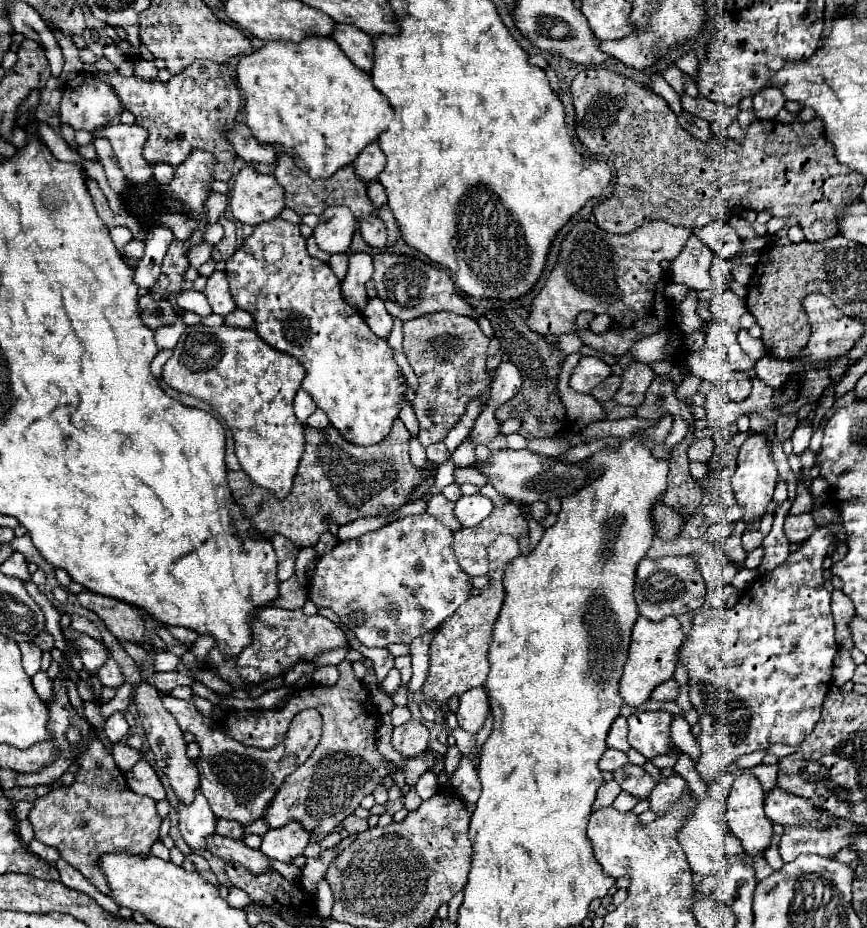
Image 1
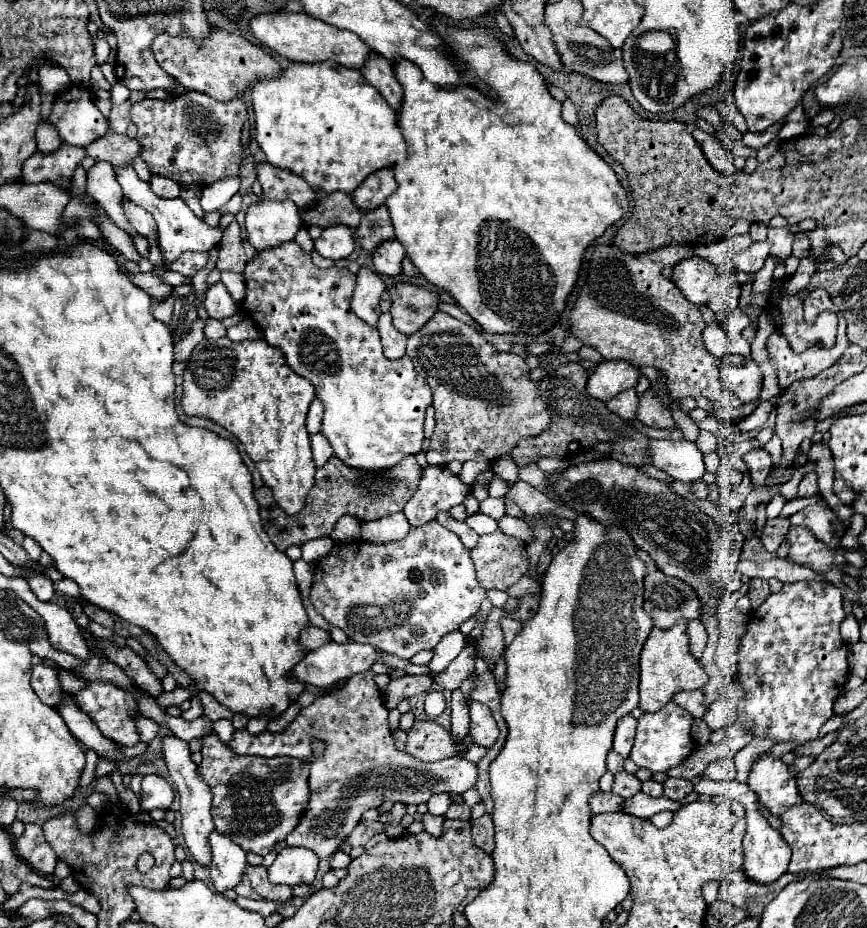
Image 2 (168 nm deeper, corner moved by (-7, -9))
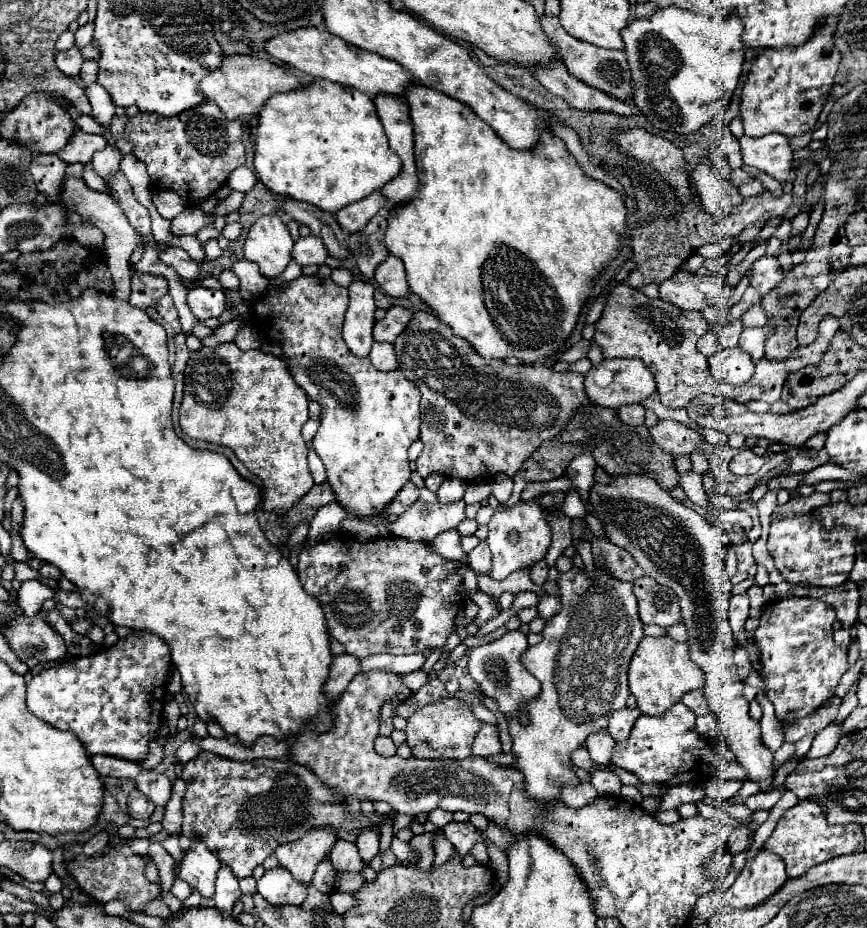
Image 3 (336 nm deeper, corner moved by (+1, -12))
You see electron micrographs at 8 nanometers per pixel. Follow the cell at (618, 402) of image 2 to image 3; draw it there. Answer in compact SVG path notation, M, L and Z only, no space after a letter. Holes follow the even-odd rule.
M628 405L628 407L620 407L618 409L620 421L624 421L626 425L642 425L644 423L644 407L642 405Z

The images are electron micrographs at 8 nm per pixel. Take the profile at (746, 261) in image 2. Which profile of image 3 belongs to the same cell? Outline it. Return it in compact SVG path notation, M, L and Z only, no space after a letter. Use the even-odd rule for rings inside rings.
M760 257L758 261L754 261L752 265L752 277L750 277L750 285L756 287L762 295L776 289L784 279L784 273L776 261L776 257Z

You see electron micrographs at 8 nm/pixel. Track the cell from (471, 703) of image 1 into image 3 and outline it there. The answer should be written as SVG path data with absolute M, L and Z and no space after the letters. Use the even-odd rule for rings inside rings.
M482 723L482 729L478 731L474 745L472 745L472 753L480 755L480 757L494 757L498 753L502 753L502 745L498 739L498 729L494 725Z

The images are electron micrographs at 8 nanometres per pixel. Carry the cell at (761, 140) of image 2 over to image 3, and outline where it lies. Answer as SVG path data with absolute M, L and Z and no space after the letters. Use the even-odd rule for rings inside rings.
M784 135L742 137L740 147L746 165L772 175L780 183L794 183L796 167L792 165L792 149Z

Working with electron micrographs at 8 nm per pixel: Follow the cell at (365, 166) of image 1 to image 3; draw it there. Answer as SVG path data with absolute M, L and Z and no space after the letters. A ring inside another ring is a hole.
M372 193L368 199L362 199L360 203L352 203L348 207L340 209L336 213L336 221L344 231L356 233L356 231L362 231L366 227L366 223L384 207L386 207L384 197L378 193Z

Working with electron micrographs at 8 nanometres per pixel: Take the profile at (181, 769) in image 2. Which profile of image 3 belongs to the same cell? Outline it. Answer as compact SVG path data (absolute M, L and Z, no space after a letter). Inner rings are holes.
M192 843L192 851L184 855L184 863L180 863L180 879L188 881L202 897L214 897L214 881L220 869L220 861L212 851L208 851L202 843Z

